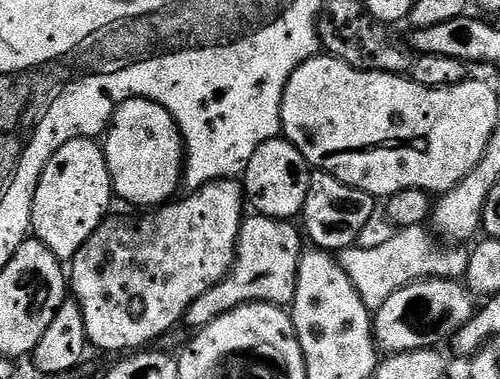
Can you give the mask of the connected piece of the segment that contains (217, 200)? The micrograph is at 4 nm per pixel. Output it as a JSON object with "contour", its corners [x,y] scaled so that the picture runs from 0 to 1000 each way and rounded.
{"contour":[[[472,470],[428,475],[390,499],[370,528],[358,528],[280,565],[274,580],[218,567],[142,686],[140,770],[160,802],[176,905],[186,921],[248,934],[302,910],[296,908],[302,897],[340,873],[352,852],[358,858],[380,797],[446,739],[464,707],[472,689],[472,631],[492,578],[492,520],[482,478]]]}

